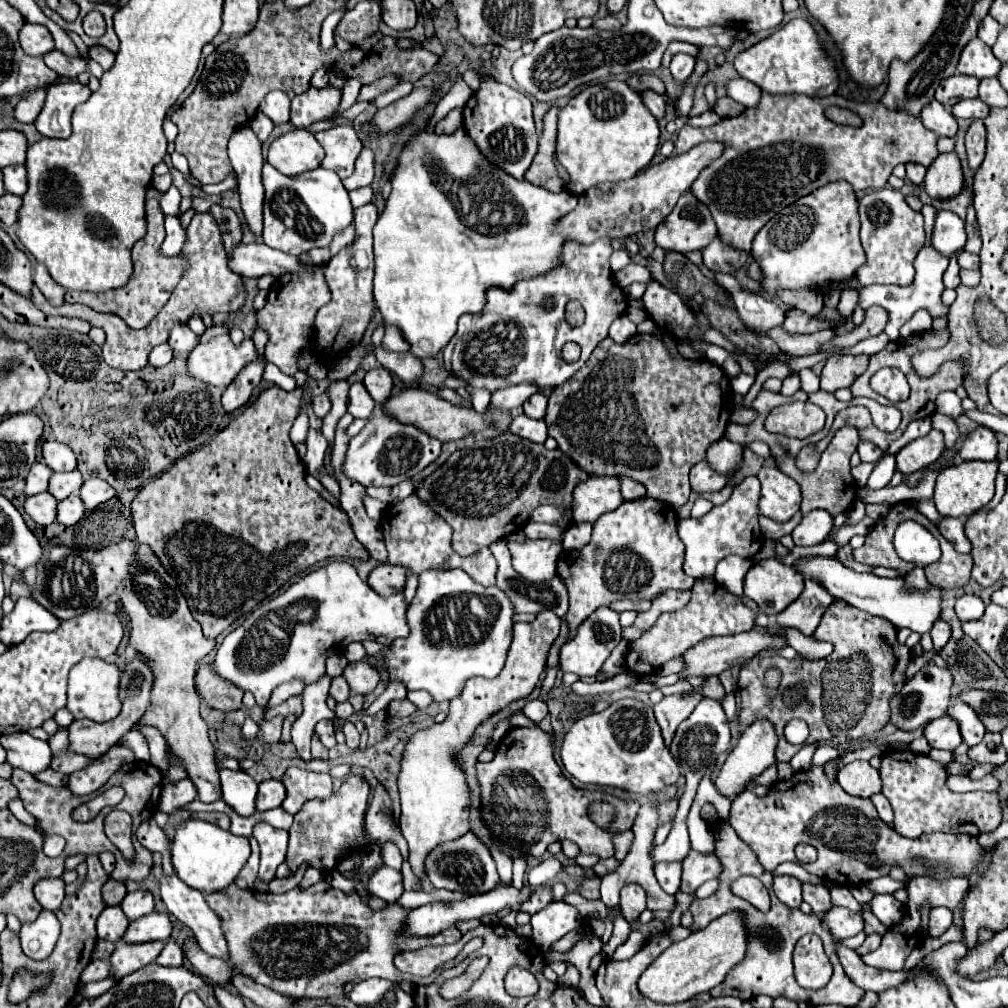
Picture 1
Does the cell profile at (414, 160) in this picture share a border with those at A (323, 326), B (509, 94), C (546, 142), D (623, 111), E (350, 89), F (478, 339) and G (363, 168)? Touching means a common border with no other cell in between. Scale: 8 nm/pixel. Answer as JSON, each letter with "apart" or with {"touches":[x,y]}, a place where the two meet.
{"A":{"touches":[373,259]},"B":{"touches":[486,158]},"C":{"touches":[542,187]},"D":{"touches":[570,192]},"E":"apart","F":{"touches":[503,288]},"G":"apart"}

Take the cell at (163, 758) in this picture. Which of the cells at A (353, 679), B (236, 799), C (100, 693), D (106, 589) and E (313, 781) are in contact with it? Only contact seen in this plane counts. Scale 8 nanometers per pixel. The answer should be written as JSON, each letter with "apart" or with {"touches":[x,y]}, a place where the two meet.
{"A":"apart","B":"apart","C":"apart","D":{"touches":[161,736]},"E":"apart"}

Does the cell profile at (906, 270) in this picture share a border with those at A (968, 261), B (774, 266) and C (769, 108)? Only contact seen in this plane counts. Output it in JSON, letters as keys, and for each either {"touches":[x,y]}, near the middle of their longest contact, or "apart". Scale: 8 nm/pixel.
{"A":"apart","B":{"touches":[860,240]},"C":{"touches":[877,189]}}

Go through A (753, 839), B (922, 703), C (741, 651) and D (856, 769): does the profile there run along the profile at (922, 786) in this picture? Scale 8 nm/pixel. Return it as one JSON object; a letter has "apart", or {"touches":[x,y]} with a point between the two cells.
{"A":{"touches":[931,832]},"B":"apart","C":"apart","D":{"touches":[880,779]}}

